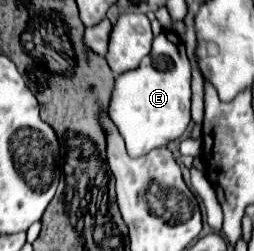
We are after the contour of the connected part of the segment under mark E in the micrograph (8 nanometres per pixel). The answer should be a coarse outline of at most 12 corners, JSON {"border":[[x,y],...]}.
{"border":[[172,31],[116,77],[108,107],[132,157],[190,123],[190,63]]}

